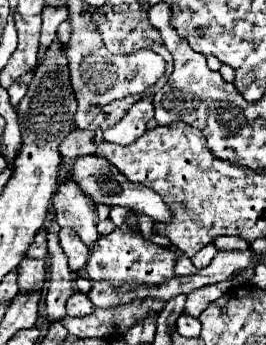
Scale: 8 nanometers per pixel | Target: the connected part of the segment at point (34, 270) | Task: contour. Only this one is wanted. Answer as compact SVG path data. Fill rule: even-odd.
M28 259L18 267L18 285L20 291L26 291L34 285L42 285L46 281L46 261L44 259Z

